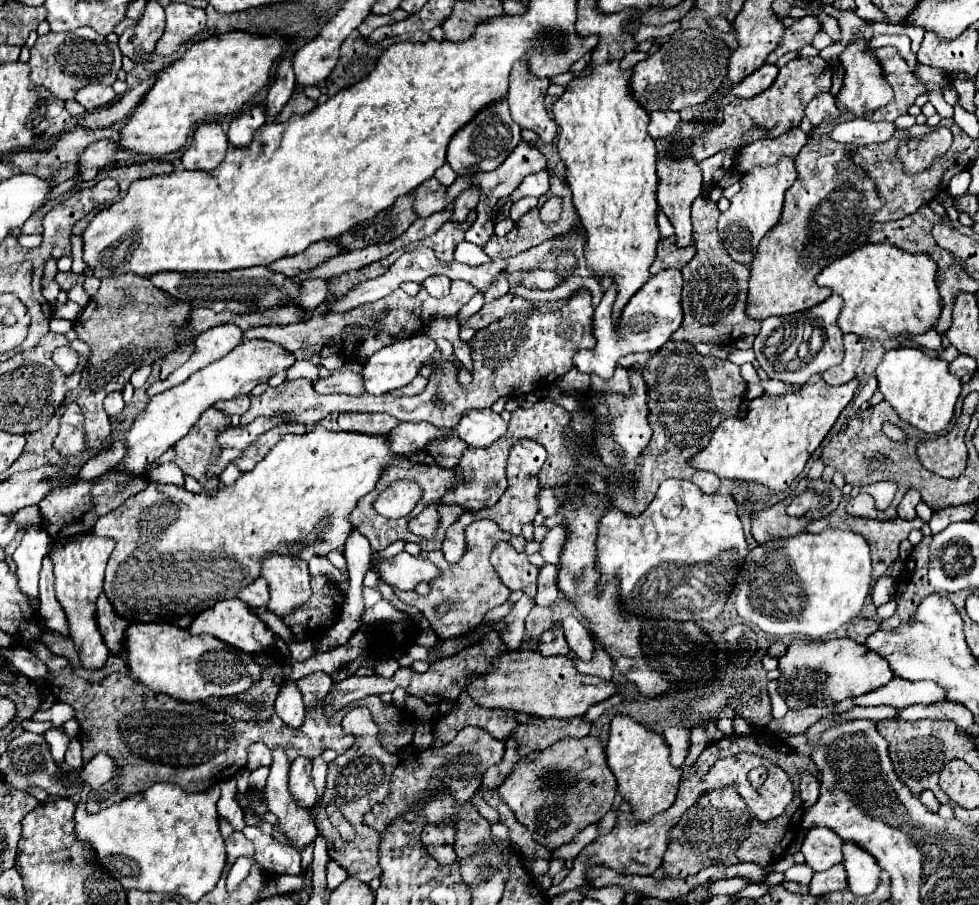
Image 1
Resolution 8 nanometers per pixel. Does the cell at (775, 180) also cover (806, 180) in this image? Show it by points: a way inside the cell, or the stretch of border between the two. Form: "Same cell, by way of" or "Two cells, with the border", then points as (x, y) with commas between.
Two cells, with the border (755, 257), (761, 239), (779, 222), (781, 211), (783, 210), (784, 196), (787, 189), (797, 179), (795, 158)

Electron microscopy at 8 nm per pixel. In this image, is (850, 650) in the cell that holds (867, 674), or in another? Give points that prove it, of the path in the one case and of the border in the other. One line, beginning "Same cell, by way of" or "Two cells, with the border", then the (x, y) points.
Same cell, by way of (855, 662)

